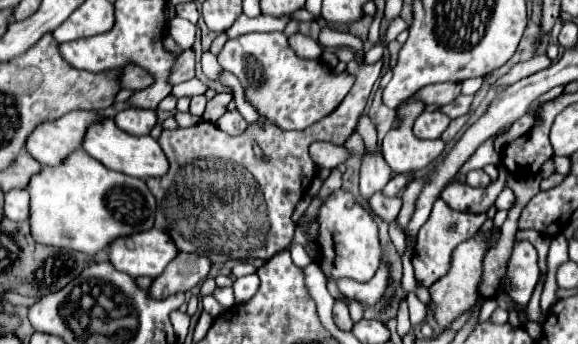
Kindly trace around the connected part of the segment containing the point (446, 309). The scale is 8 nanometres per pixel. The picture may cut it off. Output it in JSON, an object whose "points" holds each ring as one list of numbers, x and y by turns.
{"points":[[490,230,486,236,474,236,466,242,462,242,456,250,454,250,454,256,452,256,452,268,450,272,440,278,438,282,434,282,430,286,430,296,432,296,432,302,434,306,432,312,434,312,434,318,438,320,438,324,442,328,448,328,456,316,460,316,462,312,466,312,474,300,476,300,476,294,478,294,478,286,480,286,480,274,482,274,482,258,486,254,486,242,488,242,488,236,492,234,494,230]]}

